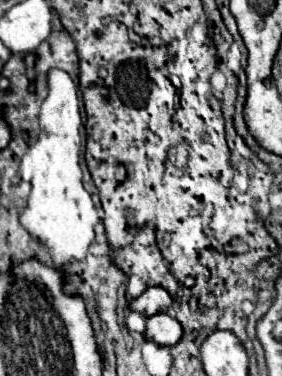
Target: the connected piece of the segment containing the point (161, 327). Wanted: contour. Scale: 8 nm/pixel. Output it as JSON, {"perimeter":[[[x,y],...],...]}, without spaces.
{"perimeter":[[[156,314],[146,320],[144,338],[158,346],[174,346],[182,338],[182,328],[170,314]]]}

